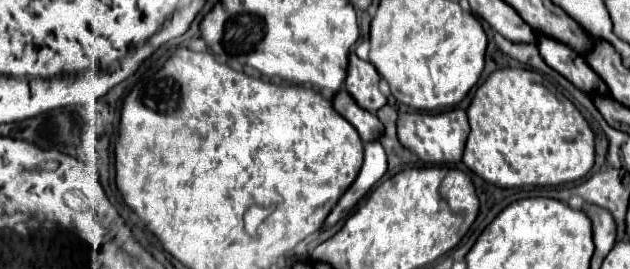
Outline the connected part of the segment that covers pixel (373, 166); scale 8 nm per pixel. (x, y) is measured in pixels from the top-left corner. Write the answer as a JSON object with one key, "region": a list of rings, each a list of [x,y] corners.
{"region":[[[370,142],[364,144],[364,164],[362,170],[358,174],[358,178],[354,180],[354,184],[346,190],[346,194],[340,198],[340,202],[334,206],[334,210],[330,212],[330,216],[326,218],[326,222],[332,226],[338,220],[346,218],[348,212],[360,202],[362,196],[366,196],[370,192],[370,188],[386,174],[386,154],[380,142]]]}

